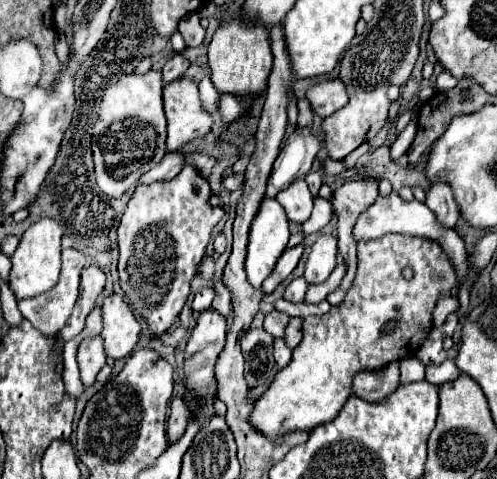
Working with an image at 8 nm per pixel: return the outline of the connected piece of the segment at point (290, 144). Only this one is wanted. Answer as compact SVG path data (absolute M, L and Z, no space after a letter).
M297 127L293 135L285 139L279 157L273 163L273 171L267 181L265 197L273 199L283 187L299 177L305 177L323 147L323 137L309 127Z

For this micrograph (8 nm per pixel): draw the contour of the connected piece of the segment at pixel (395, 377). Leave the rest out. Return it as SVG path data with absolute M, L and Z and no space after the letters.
M389 363L379 371L365 371L355 375L353 393L369 403L379 403L387 399L387 395L395 393L399 385L399 363Z

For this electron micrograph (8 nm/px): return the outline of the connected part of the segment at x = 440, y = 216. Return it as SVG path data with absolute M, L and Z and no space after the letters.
M435 181L427 191L427 207L435 213L437 221L445 227L455 227L459 219L459 209L453 199L451 185L445 181Z

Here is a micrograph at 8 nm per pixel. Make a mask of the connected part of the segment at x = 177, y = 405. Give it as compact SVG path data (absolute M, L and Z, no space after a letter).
M175 397L171 401L171 415L169 415L169 427L167 427L169 443L173 443L175 437L183 435L183 431L187 427L187 421L189 421L189 409L183 403L183 397Z

